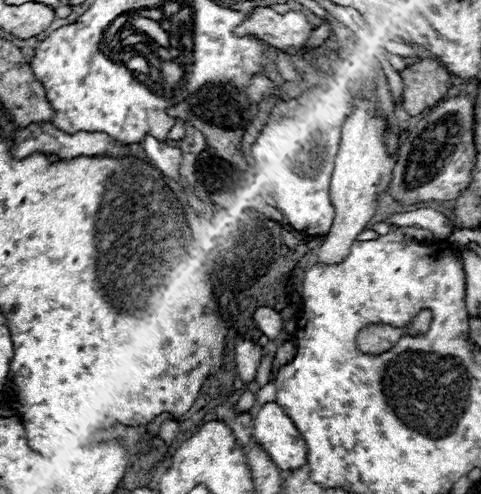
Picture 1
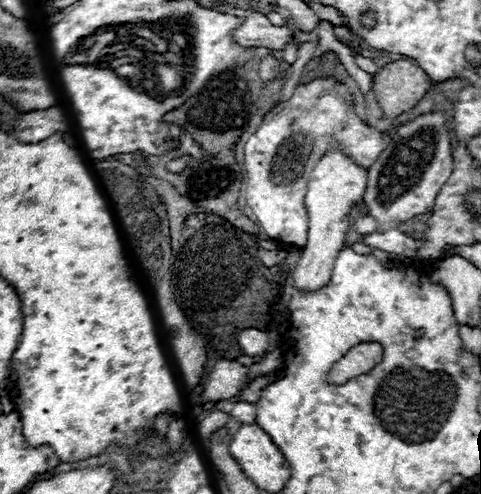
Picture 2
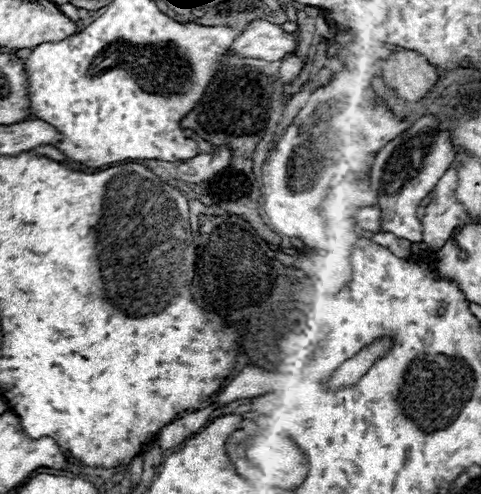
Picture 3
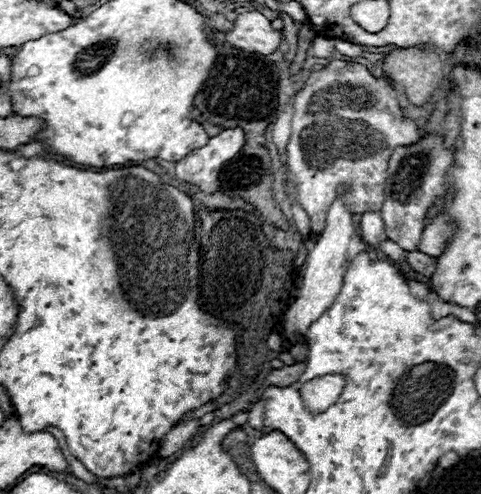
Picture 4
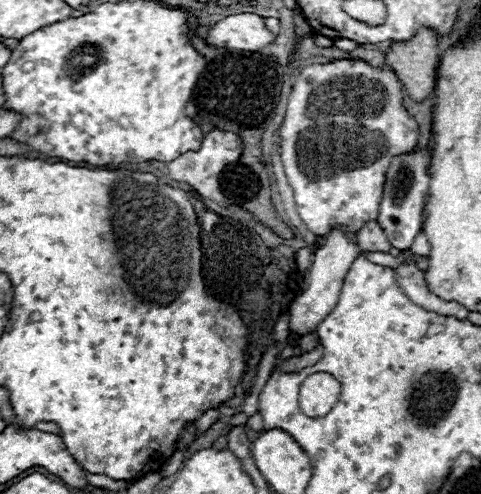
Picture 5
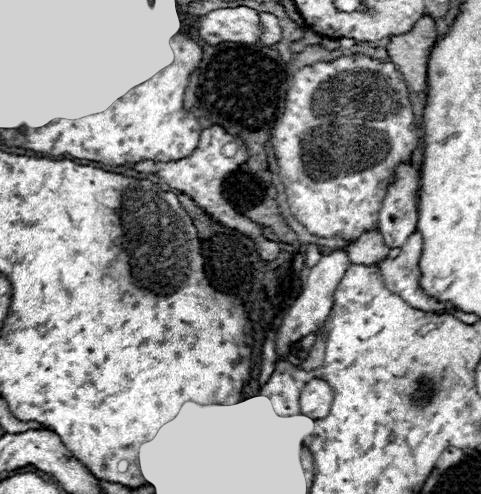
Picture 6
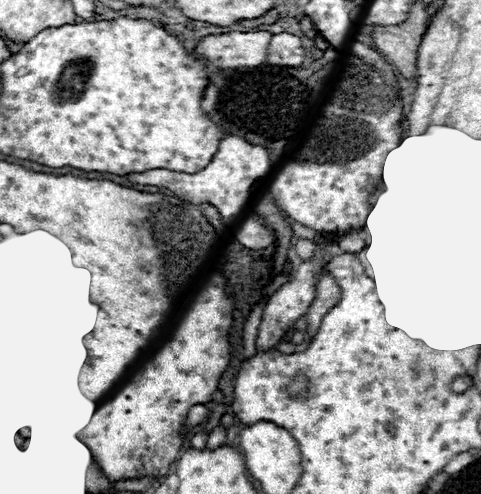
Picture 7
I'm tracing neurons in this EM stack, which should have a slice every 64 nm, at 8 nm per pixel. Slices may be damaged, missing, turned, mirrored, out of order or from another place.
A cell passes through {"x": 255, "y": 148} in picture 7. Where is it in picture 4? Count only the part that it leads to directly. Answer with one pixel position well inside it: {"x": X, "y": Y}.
{"x": 204, "y": 165}

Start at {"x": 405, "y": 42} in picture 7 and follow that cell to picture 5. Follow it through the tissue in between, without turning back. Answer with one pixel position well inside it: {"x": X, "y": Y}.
{"x": 416, "y": 63}

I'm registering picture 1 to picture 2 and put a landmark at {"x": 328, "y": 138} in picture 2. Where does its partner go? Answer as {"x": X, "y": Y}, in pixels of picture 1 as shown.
{"x": 352, "y": 130}

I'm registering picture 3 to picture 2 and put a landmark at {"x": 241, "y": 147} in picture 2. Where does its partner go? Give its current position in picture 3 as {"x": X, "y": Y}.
{"x": 251, "y": 155}

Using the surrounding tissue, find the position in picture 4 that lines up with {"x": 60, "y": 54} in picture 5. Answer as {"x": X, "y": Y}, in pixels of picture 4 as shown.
{"x": 58, "y": 59}

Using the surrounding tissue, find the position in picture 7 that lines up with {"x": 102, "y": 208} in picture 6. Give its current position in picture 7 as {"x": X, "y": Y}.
{"x": 116, "y": 220}

